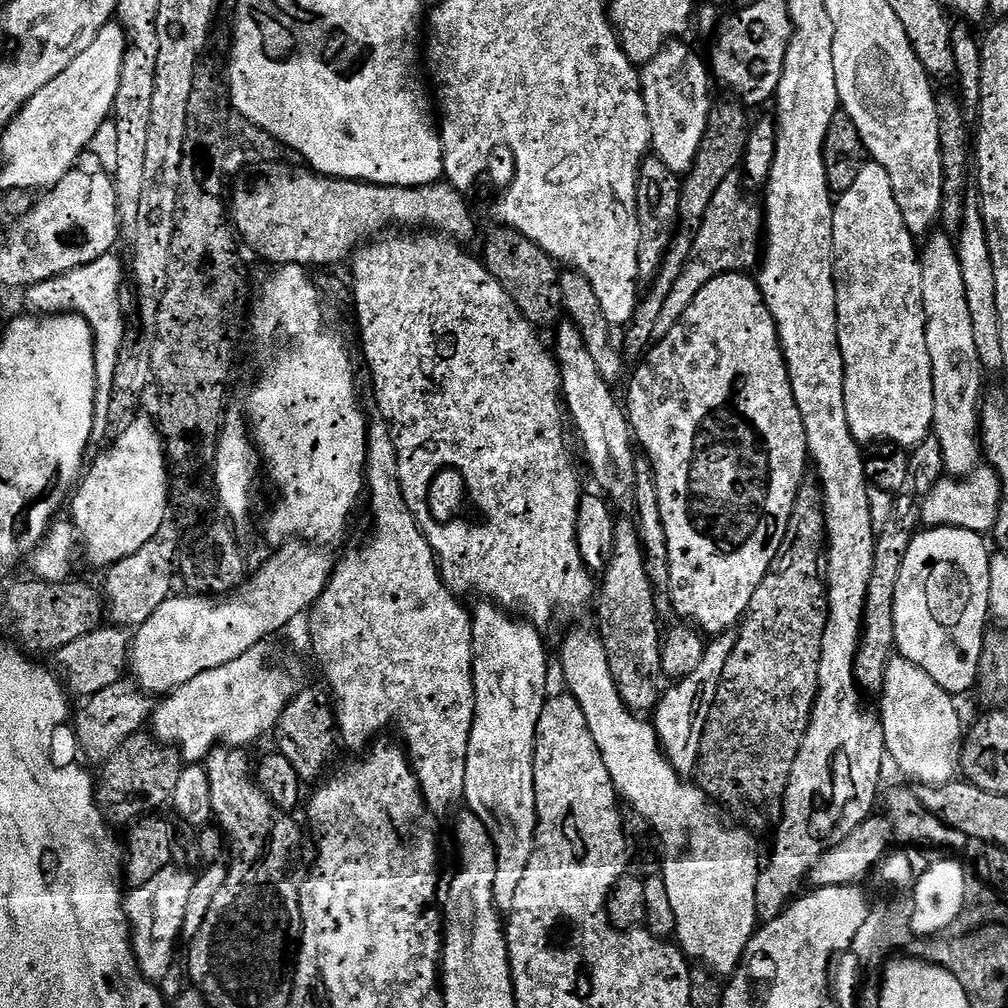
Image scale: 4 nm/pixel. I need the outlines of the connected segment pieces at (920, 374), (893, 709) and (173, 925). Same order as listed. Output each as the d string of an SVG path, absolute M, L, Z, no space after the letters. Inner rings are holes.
M875 162L865 163L864 168L854 178L854 186L839 195L835 203L833 214L833 266L835 268L835 280L837 290L837 330L838 342L841 346L841 354L845 366L845 402L846 417L853 438L861 446L872 446L877 442L899 444L906 449L914 449L924 440L929 439L933 431L934 418L934 382L931 376L931 362L926 346L926 314L923 312L923 288L922 270L920 269L920 257L918 244L916 246L914 233L908 228L904 220L902 210L896 201L896 195L890 182L890 174L881 164Z
M896 654L888 661L884 691L879 697L878 715L884 728L884 747L887 755L909 776L917 780L920 786L935 786L950 784L958 776L958 765L962 745L962 730L960 732L960 712L952 701L953 693L943 688L937 677L926 674L924 668L919 668L916 661L908 659L907 655Z
M169 866L158 870L158 874L154 874L154 878L150 878L150 882L141 888L132 888L127 893L124 910L128 913L128 923L132 929L132 947L147 980L160 982L172 968L180 931L189 923L186 906L189 905L197 877L195 871L186 867Z

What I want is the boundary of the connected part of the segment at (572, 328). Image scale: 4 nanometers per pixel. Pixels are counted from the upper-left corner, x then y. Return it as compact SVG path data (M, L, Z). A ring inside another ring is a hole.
M570 320L561 321L556 327L556 338L552 352L560 368L562 398L569 417L576 422L591 472L600 489L609 497L620 492L620 476L635 477L637 457L630 448L632 443L631 423L625 409L616 403L611 385L603 380L588 352L587 337ZM557 329L557 330L556 330ZM612 495L612 496L611 496Z

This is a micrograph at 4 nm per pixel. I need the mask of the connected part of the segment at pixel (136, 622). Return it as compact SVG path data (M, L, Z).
M159 536L154 537L142 550L134 550L130 558L122 558L107 569L108 581L102 585L106 597L106 612L111 623L135 630L145 624L149 618L173 595L172 576L174 580L174 561L177 559L177 546L172 541L165 541Z

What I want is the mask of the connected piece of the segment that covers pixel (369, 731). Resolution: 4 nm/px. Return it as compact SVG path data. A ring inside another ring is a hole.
M373 419L368 425L368 459L366 461L366 488L372 492L372 520L376 525L372 528L372 537L361 546L357 552L352 552L344 561L335 565L331 580L319 600L309 611L310 634L313 638L311 655L320 659L320 668L328 679L327 687L334 697L336 727L341 741L344 740L352 748L371 745L377 739L379 732L396 727L404 735L403 747L412 762L412 769L420 780L420 791L424 794L424 803L429 813L437 812L444 816L456 803L461 803L466 782L466 762L468 747L472 734L472 723L476 718L476 690L472 681L472 617L469 609L459 604L457 593L444 583L438 567L438 557L429 546L424 531L418 526L414 514L406 506L406 498L402 494L402 486L398 478L398 454L396 441L392 439L391 427L383 419Z

